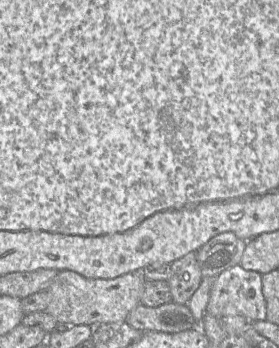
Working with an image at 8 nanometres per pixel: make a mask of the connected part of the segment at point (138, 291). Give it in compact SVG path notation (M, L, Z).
M63 270L50 288L50 302L45 312L53 316L60 325L94 325L94 324L111 324L122 323L128 315L141 304L144 294L146 279L142 271L127 273L114 279L90 279L74 271Z

